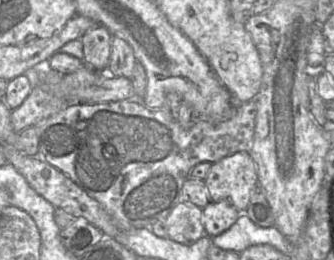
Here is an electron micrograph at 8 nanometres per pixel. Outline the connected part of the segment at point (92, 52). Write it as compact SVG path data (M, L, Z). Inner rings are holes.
M95 25L80 38L83 44L83 61L97 72L107 72L112 36L104 26Z

